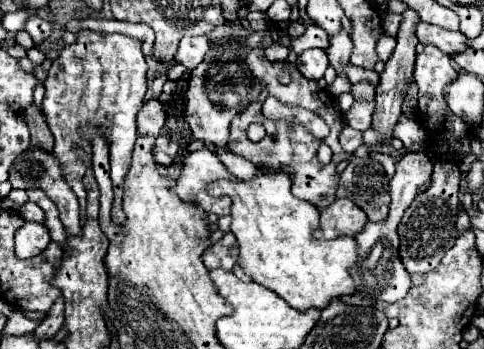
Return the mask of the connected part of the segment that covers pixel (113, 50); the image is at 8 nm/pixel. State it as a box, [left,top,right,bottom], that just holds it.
[44,30,146,226]

